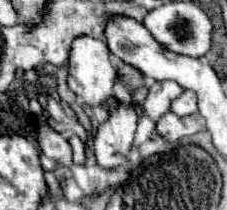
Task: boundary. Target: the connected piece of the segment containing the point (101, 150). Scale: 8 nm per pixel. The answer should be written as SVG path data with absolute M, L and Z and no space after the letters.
M118 101L114 109L108 111L108 117L94 135L94 155L100 167L112 169L128 157L132 147L134 131L136 131L138 115L134 111L134 103Z

